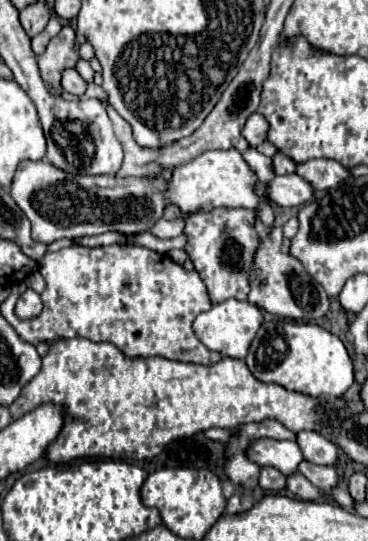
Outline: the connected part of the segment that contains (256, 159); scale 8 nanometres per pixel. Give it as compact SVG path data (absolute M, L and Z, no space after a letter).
M248 148L242 156L244 156L244 160L248 162L248 166L252 168L252 172L258 176L260 182L268 184L268 182L274 178L274 172L272 172L272 158L260 154L260 152L254 150L254 148Z

